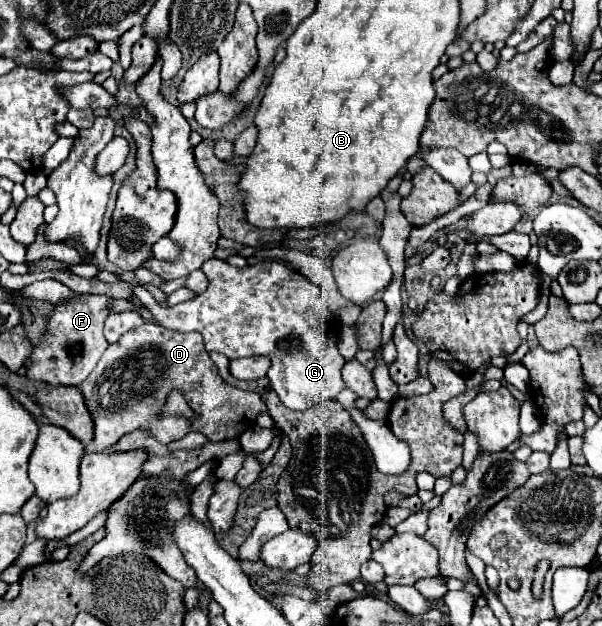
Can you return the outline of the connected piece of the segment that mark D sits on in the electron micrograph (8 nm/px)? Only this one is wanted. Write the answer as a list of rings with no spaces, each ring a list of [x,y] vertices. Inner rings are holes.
[[[142,324],[124,334],[116,344],[110,344],[92,374],[80,384],[80,392],[94,422],[94,438],[86,444],[86,454],[104,452],[134,430],[146,430],[162,444],[180,440],[188,432],[202,432],[212,442],[238,438],[256,424],[258,414],[266,412],[260,394],[228,386],[218,376],[198,332],[182,334],[156,324]],[[172,390],[184,394],[188,406],[194,410],[192,420],[160,414]]]

